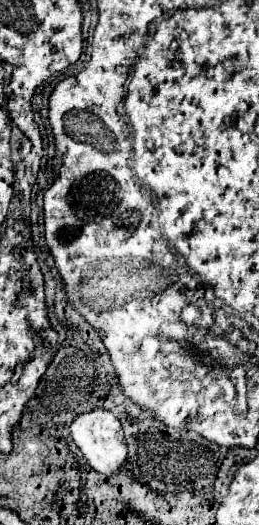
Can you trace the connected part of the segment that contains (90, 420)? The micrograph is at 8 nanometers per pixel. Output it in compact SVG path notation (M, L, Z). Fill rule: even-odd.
M92 407L90 411L76 415L76 419L70 425L70 437L78 445L78 449L90 463L90 467L102 475L118 473L120 465L126 461L126 443L124 443L124 433L122 433L120 421L116 419L116 415L112 411L106 411L104 407Z

